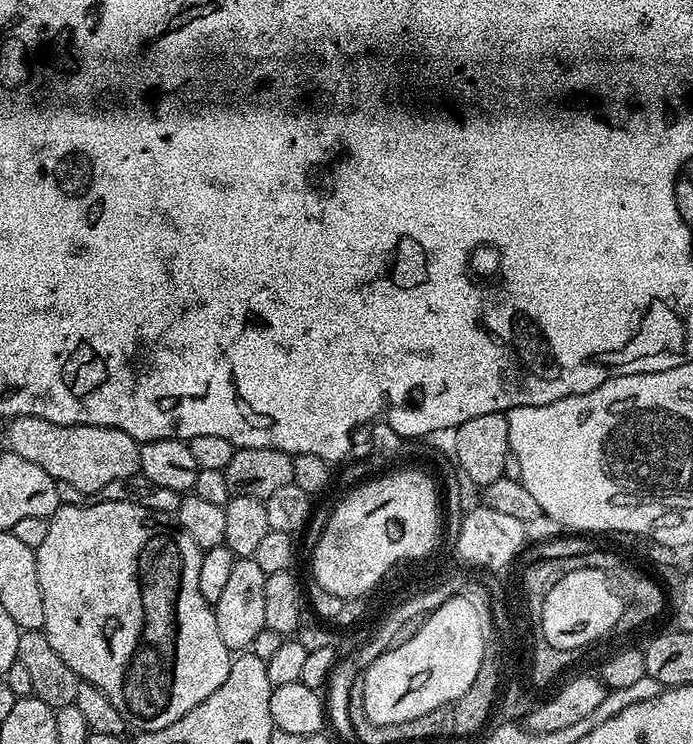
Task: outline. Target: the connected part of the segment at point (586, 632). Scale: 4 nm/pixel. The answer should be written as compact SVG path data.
M602 569L575 570L567 573L560 582L555 583L542 602L538 619L539 635L543 636L550 647L582 650L587 644L600 640L611 633L620 616L622 600L616 597L612 584L608 581L609 573Z

